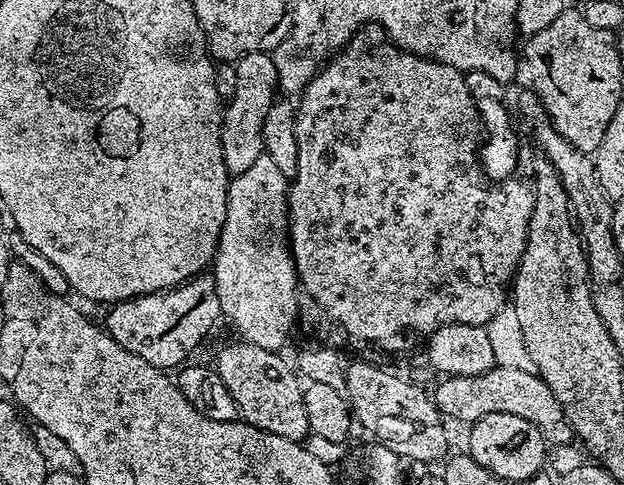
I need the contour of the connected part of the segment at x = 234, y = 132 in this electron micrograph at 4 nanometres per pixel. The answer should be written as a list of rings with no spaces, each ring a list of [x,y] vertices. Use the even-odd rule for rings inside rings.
[[[244,54],[236,59],[237,79],[235,96],[227,99],[221,116],[221,147],[223,160],[229,167],[230,175],[247,172],[265,149],[263,144],[263,120],[274,109],[273,93],[278,93],[277,73],[272,57],[264,54]]]

